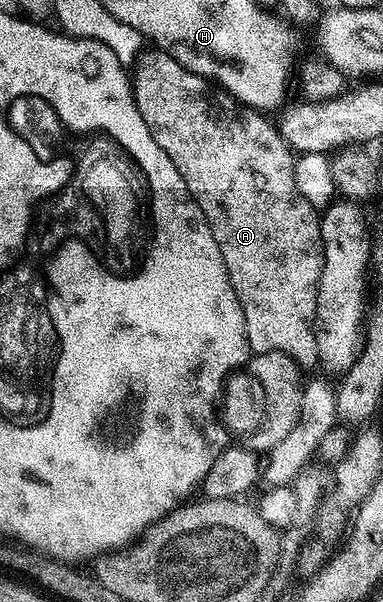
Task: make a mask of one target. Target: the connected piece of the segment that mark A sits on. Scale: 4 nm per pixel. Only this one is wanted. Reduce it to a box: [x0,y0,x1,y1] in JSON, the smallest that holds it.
[130,46,324,369]

